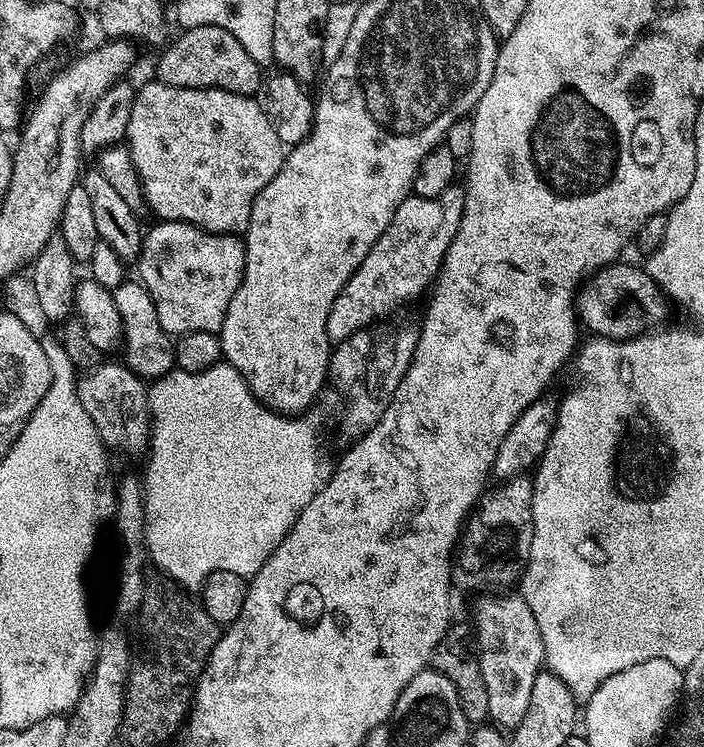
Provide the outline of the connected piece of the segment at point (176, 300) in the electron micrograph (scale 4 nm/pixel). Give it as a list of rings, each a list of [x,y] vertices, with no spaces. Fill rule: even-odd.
[[[160,220],[140,241],[138,279],[154,298],[162,330],[175,338],[187,332],[219,333],[230,298],[244,281],[244,242],[239,235],[207,232],[180,220]]]

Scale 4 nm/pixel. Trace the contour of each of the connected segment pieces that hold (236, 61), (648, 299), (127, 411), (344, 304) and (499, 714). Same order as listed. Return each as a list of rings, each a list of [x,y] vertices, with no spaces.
[[[198,26],[181,31],[179,34],[181,36],[177,40],[175,37],[161,51],[165,52],[161,54],[160,65],[156,68],[157,74],[160,75],[157,76],[159,83],[178,86],[179,88],[221,88],[230,94],[242,94],[250,97],[255,97],[259,88],[261,91],[261,64],[254,62],[254,58],[250,58],[250,54],[246,54],[242,42],[238,42],[238,38],[234,38],[234,34],[230,34],[230,30],[222,30],[222,26]]]
[[[613,262],[600,268],[581,283],[576,294],[576,319],[581,325],[589,328],[591,335],[605,340],[628,340],[631,336],[638,336],[649,331],[648,312],[656,316],[660,312],[662,293],[656,283],[648,277],[643,267],[635,268],[632,264]]]
[[[101,362],[85,371],[76,382],[78,398],[82,402],[82,410],[90,414],[90,422],[94,422],[109,449],[125,448],[128,452],[143,453],[150,435],[146,384],[131,368],[120,364]]]
[[[463,187],[447,188],[438,198],[409,194],[402,206],[398,206],[394,218],[390,218],[390,226],[386,226],[382,238],[374,242],[370,254],[362,258],[362,266],[354,270],[350,282],[346,282],[342,294],[338,294],[330,310],[330,318],[326,318],[329,341],[339,342],[350,338],[352,332],[379,321],[376,320],[379,316],[386,315],[403,300],[412,300],[420,295],[423,297],[440,275],[446,250],[450,250],[450,242],[454,242],[454,234],[458,234],[463,213]]]
[[[498,594],[483,600],[486,601],[476,610],[476,640],[480,643],[478,659],[486,682],[486,698],[490,698],[488,714],[501,729],[511,730],[526,718],[526,710],[530,710],[534,678],[546,664],[544,643],[538,622],[534,622],[534,614],[526,606],[523,595]]]

